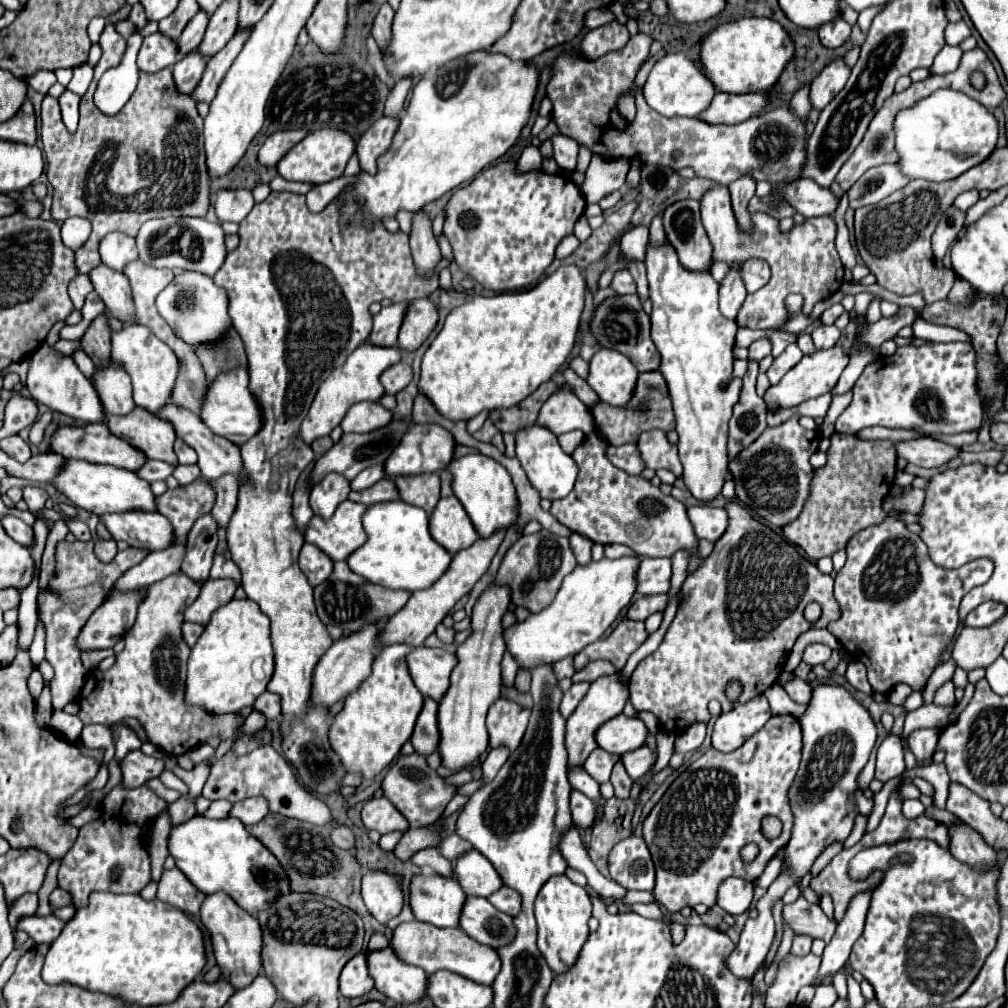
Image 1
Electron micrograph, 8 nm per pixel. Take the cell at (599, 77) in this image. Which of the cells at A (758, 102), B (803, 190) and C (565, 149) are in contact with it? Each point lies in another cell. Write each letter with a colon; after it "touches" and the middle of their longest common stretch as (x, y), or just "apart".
A: touches (727, 123)
B: touches (788, 184)
C: touches (570, 137)

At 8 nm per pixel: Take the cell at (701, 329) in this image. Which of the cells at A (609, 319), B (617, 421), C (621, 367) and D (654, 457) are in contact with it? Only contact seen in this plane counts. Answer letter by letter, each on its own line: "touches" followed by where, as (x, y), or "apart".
A: touches (654, 343)
B: touches (669, 396)
C: apart
D: touches (679, 459)

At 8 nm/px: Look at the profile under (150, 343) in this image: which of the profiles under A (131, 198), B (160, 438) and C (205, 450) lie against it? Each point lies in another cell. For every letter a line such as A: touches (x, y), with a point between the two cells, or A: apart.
A: apart
B: touches (144, 408)
C: touches (161, 407)

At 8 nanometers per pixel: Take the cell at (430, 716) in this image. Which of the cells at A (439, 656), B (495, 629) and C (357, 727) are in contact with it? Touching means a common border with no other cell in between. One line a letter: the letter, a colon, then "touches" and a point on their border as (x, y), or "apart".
A: touches (432, 699)
B: touches (438, 726)
C: touches (416, 718)

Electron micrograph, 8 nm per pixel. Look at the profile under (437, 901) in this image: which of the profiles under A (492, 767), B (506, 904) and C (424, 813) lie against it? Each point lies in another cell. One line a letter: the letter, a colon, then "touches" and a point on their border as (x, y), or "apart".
A: apart
B: apart
C: apart

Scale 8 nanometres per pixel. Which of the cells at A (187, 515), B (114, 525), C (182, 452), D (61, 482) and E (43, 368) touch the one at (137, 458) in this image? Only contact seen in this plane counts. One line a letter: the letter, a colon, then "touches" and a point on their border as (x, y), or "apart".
A: apart
B: apart
C: apart
D: touches (101, 463)
E: touches (92, 422)

